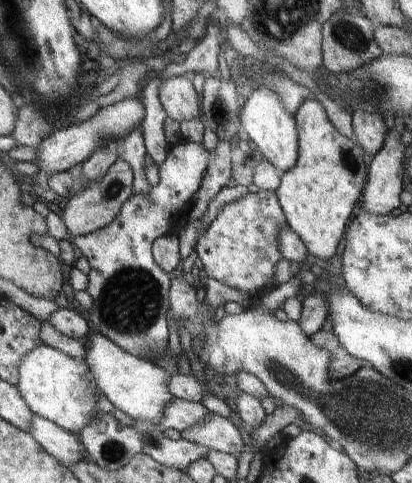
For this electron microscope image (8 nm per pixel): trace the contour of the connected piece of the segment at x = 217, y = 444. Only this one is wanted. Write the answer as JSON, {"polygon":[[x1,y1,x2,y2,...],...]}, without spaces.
{"polygon":[[210,413,202,424,181,433,181,438,237,458,244,446,243,437,237,426,230,419,213,413]]}

